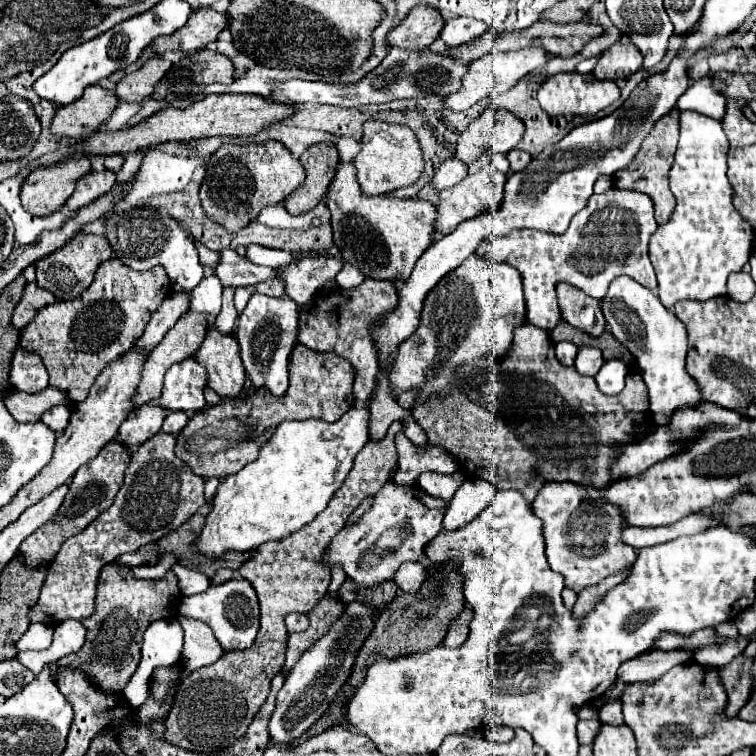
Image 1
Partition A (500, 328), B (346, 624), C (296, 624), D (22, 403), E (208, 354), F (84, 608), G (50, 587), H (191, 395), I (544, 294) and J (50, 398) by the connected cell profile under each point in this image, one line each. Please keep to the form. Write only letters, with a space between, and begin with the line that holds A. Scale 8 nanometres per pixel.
A
B
C
D J
E
F G
H
I

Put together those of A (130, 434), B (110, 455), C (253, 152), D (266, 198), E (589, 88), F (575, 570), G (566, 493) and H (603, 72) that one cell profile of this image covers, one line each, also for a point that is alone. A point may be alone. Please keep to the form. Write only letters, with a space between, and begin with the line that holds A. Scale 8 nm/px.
A
B
C D
E
F G
H

